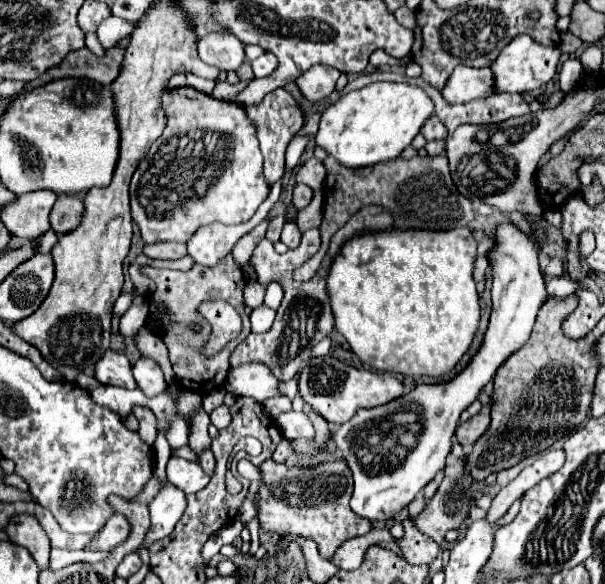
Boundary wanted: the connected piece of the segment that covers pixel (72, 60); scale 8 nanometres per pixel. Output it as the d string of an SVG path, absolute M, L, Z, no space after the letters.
M123 38L121 44L115 48L109 48L103 58L97 58L87 48L71 52L59 66L49 68L49 72L45 72L37 82L29 84L27 88L39 86L39 84L49 82L53 78L67 78L67 76L87 76L87 78L97 80L101 84L111 84L119 74L127 42L129 42L129 38Z

